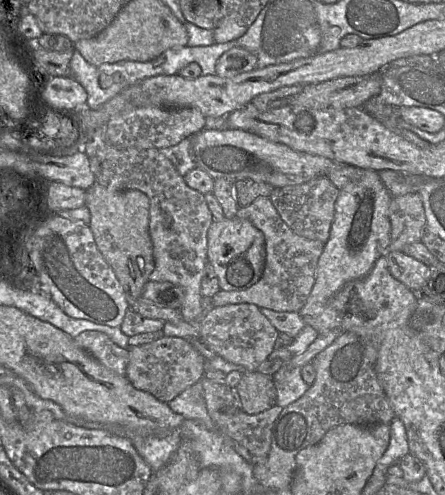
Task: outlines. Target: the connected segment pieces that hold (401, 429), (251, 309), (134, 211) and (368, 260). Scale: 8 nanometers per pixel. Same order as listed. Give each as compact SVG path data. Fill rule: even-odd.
M395 418L390 423L390 442L383 456L378 460L374 471L369 479L385 477L388 468L396 463L406 454L410 453L407 433L403 421Z
M229 304L211 308L200 322L200 336L216 354L228 362L242 366L245 371L256 368L274 351L279 332L254 304Z
M95 183L86 190L86 202L91 214L90 228L98 249L113 268L130 305L141 316L178 323L182 320L180 310L160 307L142 297L145 284L154 270L153 246L149 234L149 198L139 190L108 190Z
M374 171L366 172L359 182L350 182L340 189L329 239L318 260L313 288L299 310L301 317L319 314L346 283L365 277L377 259L389 251L391 199L389 190Z

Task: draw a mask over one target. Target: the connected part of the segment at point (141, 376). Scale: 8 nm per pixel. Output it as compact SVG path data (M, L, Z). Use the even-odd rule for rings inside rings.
M164 336L151 343L129 346L128 349L127 378L136 389L148 392L162 402L170 402L204 378L206 360L188 339Z

